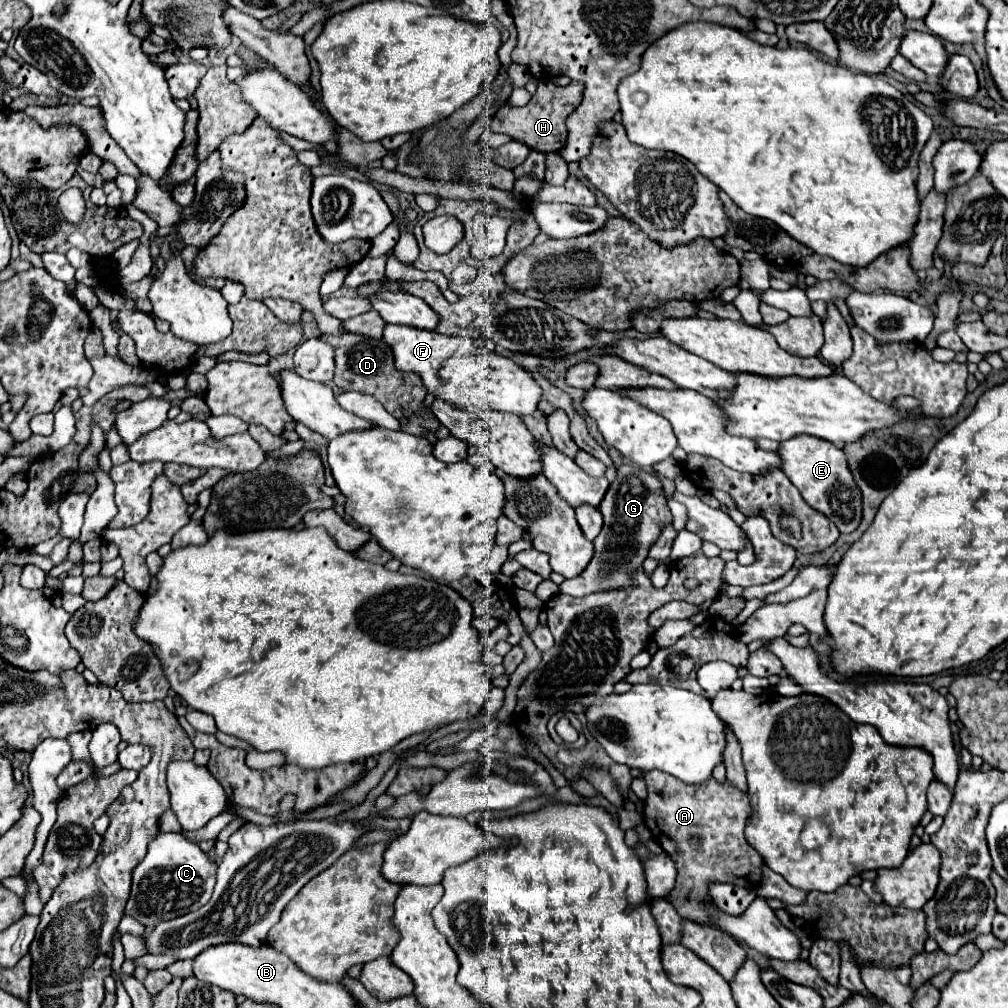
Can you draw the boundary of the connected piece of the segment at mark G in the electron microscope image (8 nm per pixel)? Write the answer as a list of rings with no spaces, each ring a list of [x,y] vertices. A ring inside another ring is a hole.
[[[620,465],[614,483],[600,505],[604,527],[594,541],[596,553],[590,565],[574,579],[566,579],[560,585],[560,593],[572,597],[584,597],[596,591],[624,589],[630,585],[632,573],[648,557],[650,545],[658,539],[660,531],[672,523],[672,513],[666,505],[664,489],[654,473],[648,473],[636,465]]]

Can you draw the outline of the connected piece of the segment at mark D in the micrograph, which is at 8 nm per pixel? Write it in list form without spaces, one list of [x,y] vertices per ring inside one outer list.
[[[340,327],[340,335],[320,335],[336,351],[336,375],[334,383],[344,391],[362,391],[374,395],[388,413],[396,419],[412,415],[428,415],[424,411],[426,389],[418,375],[400,373],[394,369],[394,357],[390,347],[382,339],[368,339],[366,335],[356,335]]]

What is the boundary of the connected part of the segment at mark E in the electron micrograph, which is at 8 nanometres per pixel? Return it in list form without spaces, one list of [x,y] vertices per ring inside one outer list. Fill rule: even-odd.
[[[798,435],[796,439],[784,441],[778,455],[782,457],[782,471],[798,487],[804,501],[812,509],[832,519],[832,523],[838,527],[840,533],[852,533],[858,529],[862,521],[860,489],[856,487],[856,481],[848,471],[848,461],[840,447],[816,437]]]

